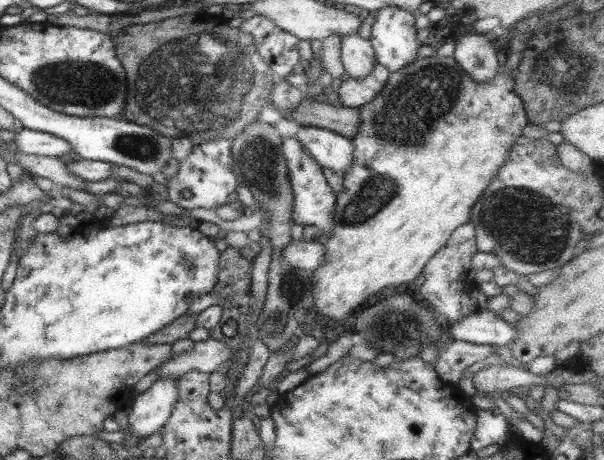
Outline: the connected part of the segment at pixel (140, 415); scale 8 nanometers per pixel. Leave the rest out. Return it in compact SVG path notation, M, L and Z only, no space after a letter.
M157 379L130 406L126 430L136 441L160 431L177 398L177 379Z

